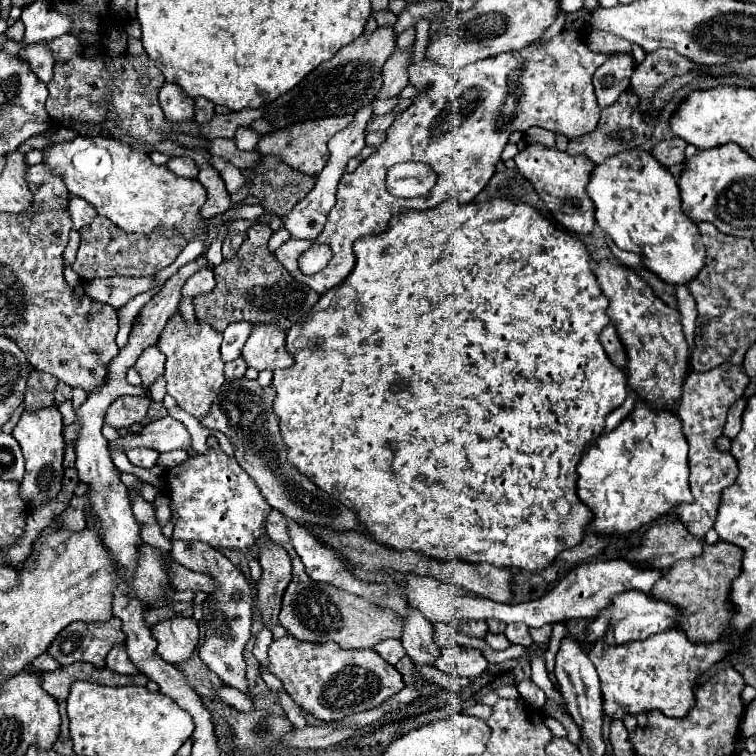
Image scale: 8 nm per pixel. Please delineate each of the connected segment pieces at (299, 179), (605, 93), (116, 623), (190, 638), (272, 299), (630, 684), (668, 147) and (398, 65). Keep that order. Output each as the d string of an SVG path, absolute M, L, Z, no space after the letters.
M267 155L261 159L261 163L255 167L255 179L253 181L247 181L249 189L251 189L251 195L263 199L263 207L265 207L265 213L277 213L279 217L285 217L315 185L315 177L313 175L305 175L293 167L289 167L283 159L279 157L273 157L273 155Z
M613 53L595 71L595 95L601 107L611 105L629 87L629 79L635 69L635 59L631 53Z
M117 617L107 623L77 621L67 625L55 637L47 655L51 655L59 665L85 661L101 669L105 667L107 653L121 643L125 643L125 633L121 631L121 621Z
M175 615L173 619L159 621L151 631L155 641L159 643L157 655L171 665L187 661L199 645L199 625L195 619Z
M255 223L247 231L247 237L235 257L213 269L217 279L215 289L193 299L199 321L209 323L217 331L225 331L229 323L237 321L247 321L251 325L269 323L281 331L287 331L313 309L319 295L311 287L293 279L275 259L275 255L269 253L267 241L271 235L273 231L267 223Z
M679 627L651 635L643 641L615 645L613 633L609 629L607 635L593 645L593 649L589 651L589 659L599 673L603 711L609 717L623 719L627 713L637 715L651 709L659 709L667 717L683 717L695 701L693 685L697 677L705 673L713 663L725 659L731 651L733 645L727 639L719 639L713 643L693 643Z
M671 137L671 139L665 139L665 141L659 141L651 153L665 165L665 167L671 167L671 165L679 165L685 161L685 147L687 143L679 137Z
M413 47L395 49L395 53L387 59L387 63L383 65L383 87L377 93L379 99L395 97L409 85L407 69L411 65L411 57L413 57Z

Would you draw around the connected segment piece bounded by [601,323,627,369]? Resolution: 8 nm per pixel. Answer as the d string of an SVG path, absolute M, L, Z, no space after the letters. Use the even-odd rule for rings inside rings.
M609 323L603 333L601 333L601 343L609 355L609 359L619 367L619 369L625 369L627 367L627 351L617 335L617 329L613 323Z

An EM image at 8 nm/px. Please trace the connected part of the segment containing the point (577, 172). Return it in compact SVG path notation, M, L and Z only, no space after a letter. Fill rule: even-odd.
M539 143L527 145L515 155L517 171L535 187L553 217L573 233L591 233L595 227L595 205L587 197L585 187L595 163L585 155L569 155L557 147L545 147Z

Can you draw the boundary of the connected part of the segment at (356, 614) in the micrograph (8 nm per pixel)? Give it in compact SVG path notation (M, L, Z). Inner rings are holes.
M293 553L293 579L283 595L279 623L301 641L335 641L341 649L371 649L385 639L401 639L405 623L388 608L377 609L367 599L341 591L329 583L317 583L303 571L301 559Z

